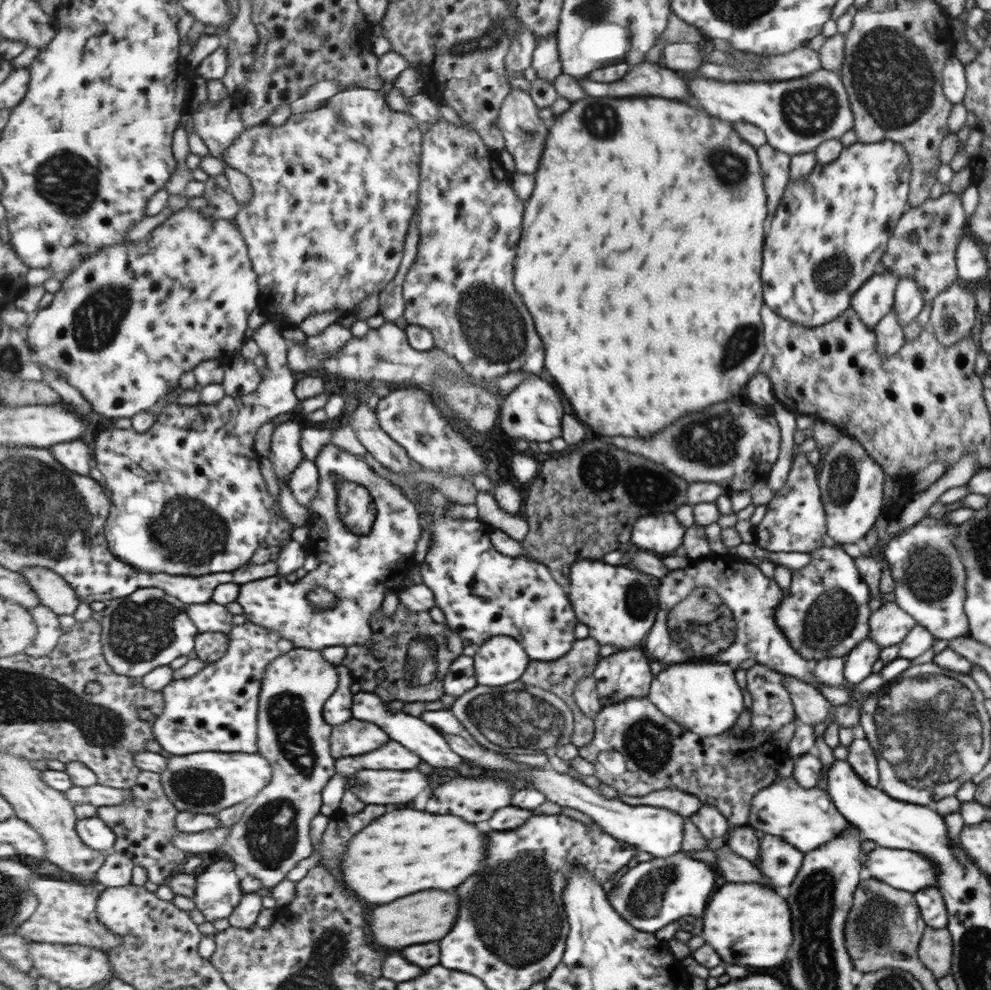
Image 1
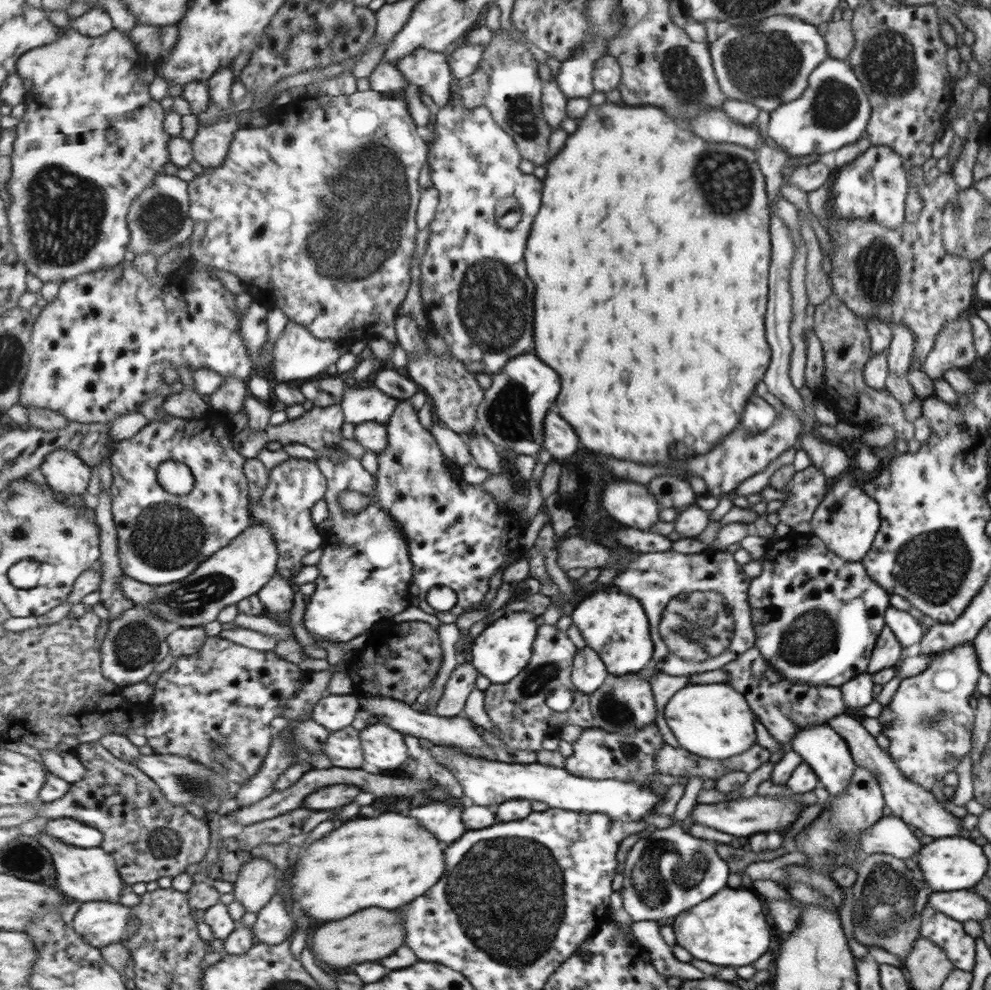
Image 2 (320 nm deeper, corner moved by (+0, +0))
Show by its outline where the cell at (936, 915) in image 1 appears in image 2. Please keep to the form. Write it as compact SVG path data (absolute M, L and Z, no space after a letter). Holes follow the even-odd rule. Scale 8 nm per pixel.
M927 905L921 914L920 936L942 948L955 969L970 974L974 962L974 938L963 931L962 923Z

